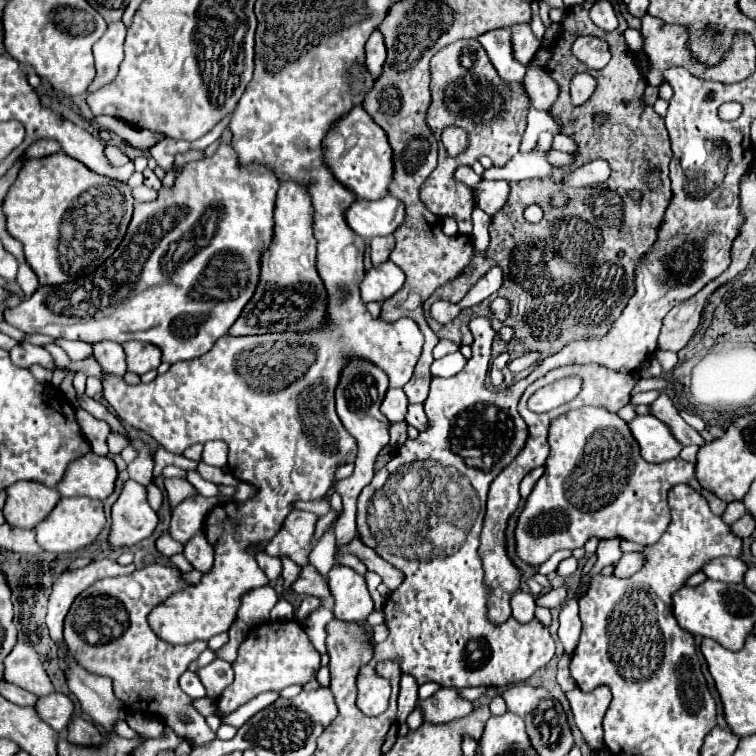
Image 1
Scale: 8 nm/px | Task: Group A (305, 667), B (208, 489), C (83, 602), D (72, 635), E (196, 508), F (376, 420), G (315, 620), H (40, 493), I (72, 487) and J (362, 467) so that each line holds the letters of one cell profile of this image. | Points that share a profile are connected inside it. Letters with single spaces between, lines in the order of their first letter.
A
B
C D
E
F J
G
H
I

